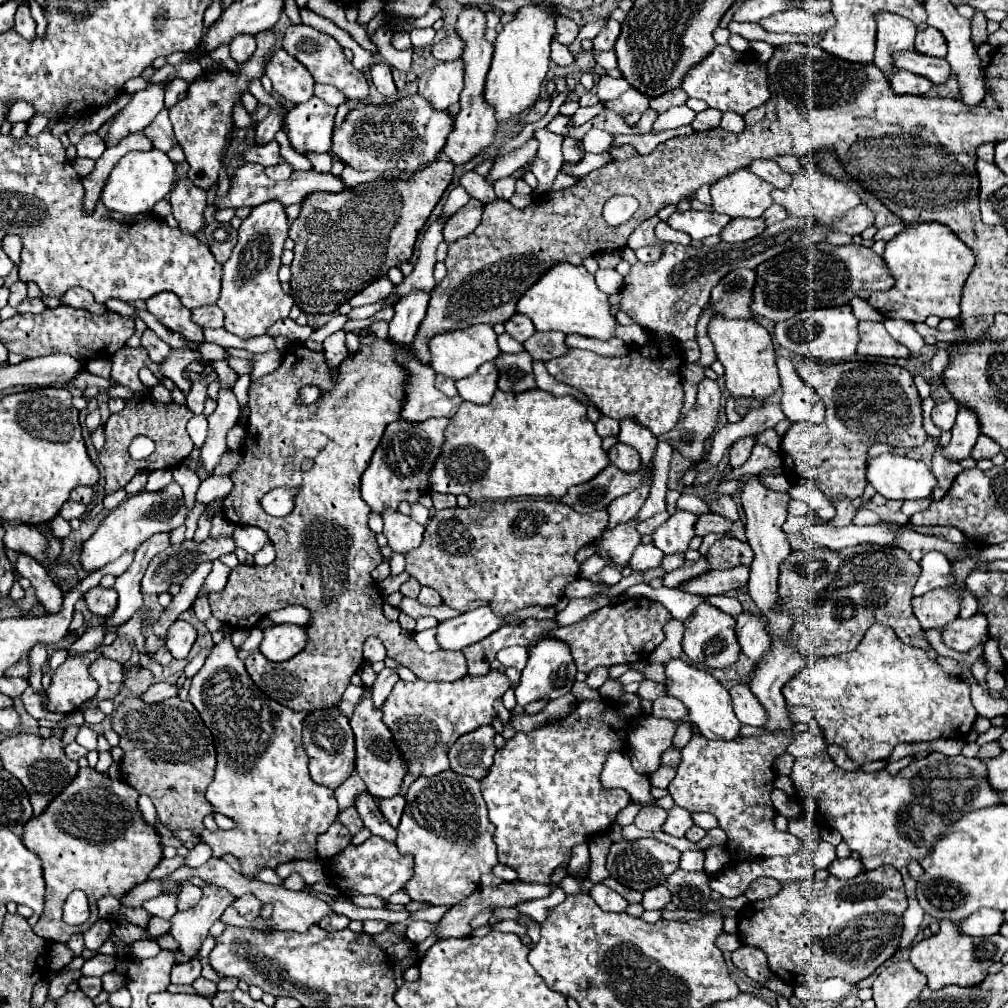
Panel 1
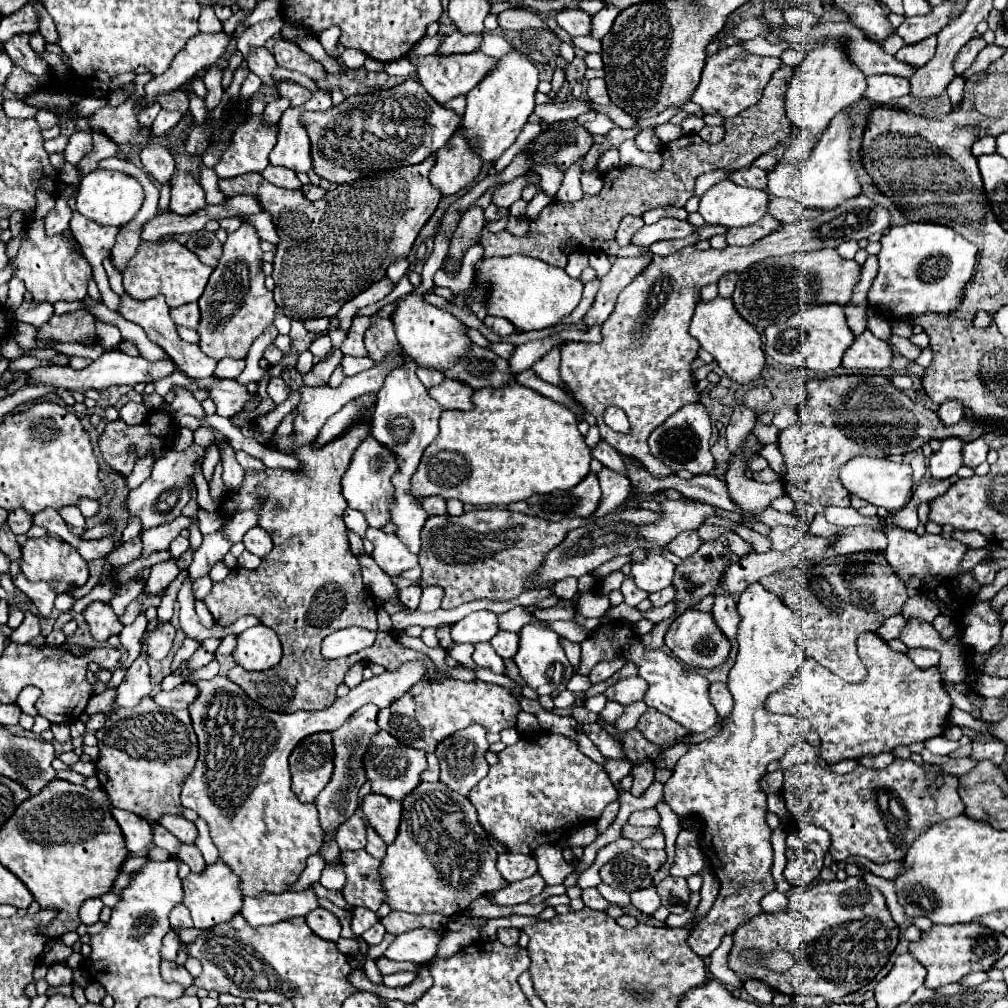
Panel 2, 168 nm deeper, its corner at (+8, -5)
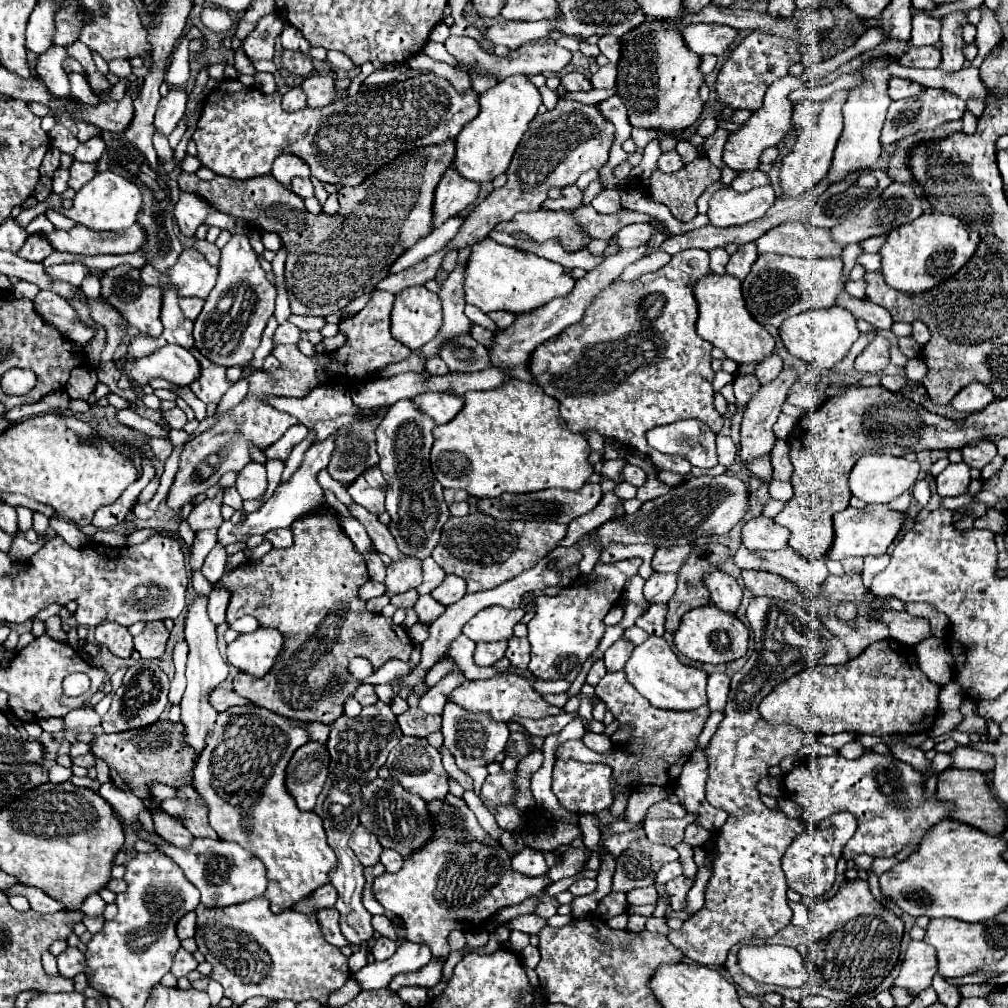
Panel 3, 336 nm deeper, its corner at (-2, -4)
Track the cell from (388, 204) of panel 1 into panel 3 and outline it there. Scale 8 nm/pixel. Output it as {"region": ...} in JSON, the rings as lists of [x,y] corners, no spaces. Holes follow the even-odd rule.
{"region":[[[454,141],[420,147],[412,151],[412,157],[418,157],[416,169],[410,157],[402,153],[358,187],[340,187],[338,201],[342,211],[336,215],[322,213],[322,225],[316,225],[316,215],[304,209],[304,201],[272,175],[246,181],[230,177],[200,181],[196,175],[180,173],[178,187],[180,191],[200,195],[210,207],[238,217],[250,227],[278,233],[288,253],[286,285],[290,311],[294,315],[326,317],[346,307],[352,299],[370,293],[388,275],[390,265],[432,231],[434,189],[442,173],[452,167],[454,149]]]}

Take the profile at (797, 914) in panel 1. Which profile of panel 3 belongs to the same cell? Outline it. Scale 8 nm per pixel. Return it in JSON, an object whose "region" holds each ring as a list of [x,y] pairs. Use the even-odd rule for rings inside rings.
{"region":[[[854,879],[846,881],[832,899],[818,901],[814,907],[810,907],[810,921],[806,927],[788,925],[772,939],[751,939],[758,945],[786,945],[796,949],[802,955],[806,967],[810,969],[810,979],[806,985],[798,989],[788,989],[751,979],[738,965],[738,951],[744,943],[738,943],[730,949],[724,967],[730,973],[732,981],[740,985],[748,995],[764,997],[766,993],[774,991],[780,993],[784,999],[792,1001],[802,1001],[808,995],[822,995],[832,1001],[846,1001],[874,991],[882,983],[882,979],[894,969],[900,955],[902,933],[904,923],[872,897],[866,881]]]}

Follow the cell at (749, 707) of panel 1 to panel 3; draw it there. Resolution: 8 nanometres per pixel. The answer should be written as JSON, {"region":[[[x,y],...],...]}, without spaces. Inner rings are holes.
{"region":[[[712,673],[708,677],[708,705],[710,711],[724,711],[730,689],[730,677],[724,673]]]}

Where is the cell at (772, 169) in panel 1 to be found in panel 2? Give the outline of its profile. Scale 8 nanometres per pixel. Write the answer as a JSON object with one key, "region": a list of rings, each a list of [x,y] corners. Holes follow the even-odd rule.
{"region":[[[748,166],[742,170],[736,170],[730,174],[730,180],[740,184],[740,186],[750,186],[750,188],[758,188],[758,190],[766,190],[768,188],[768,180],[766,180],[766,172],[756,168],[756,166]]]}

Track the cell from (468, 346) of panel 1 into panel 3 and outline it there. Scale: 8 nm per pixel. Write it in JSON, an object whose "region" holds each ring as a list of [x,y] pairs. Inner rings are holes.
{"region":[[[424,285],[408,287],[394,295],[394,307],[390,313],[390,331],[396,341],[404,343],[410,349],[420,349],[426,341],[430,341],[442,327],[442,305],[436,293],[430,293]]]}

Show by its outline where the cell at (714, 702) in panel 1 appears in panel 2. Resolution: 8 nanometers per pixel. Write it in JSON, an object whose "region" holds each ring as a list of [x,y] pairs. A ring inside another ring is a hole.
{"region":[[[636,638],[632,642],[632,648],[626,650],[624,656],[628,660],[636,662],[640,678],[644,678],[650,684],[650,688],[644,696],[644,702],[648,706],[652,706],[652,708],[660,710],[662,714],[670,716],[672,720],[682,724],[690,734],[704,732],[704,730],[708,730],[710,726],[714,726],[718,722],[716,708],[712,708],[712,702],[708,700],[710,682],[704,676],[700,676],[694,670],[684,668],[680,662],[676,662],[672,656],[668,656],[662,650],[646,650],[644,644],[640,642],[640,638]]]}

